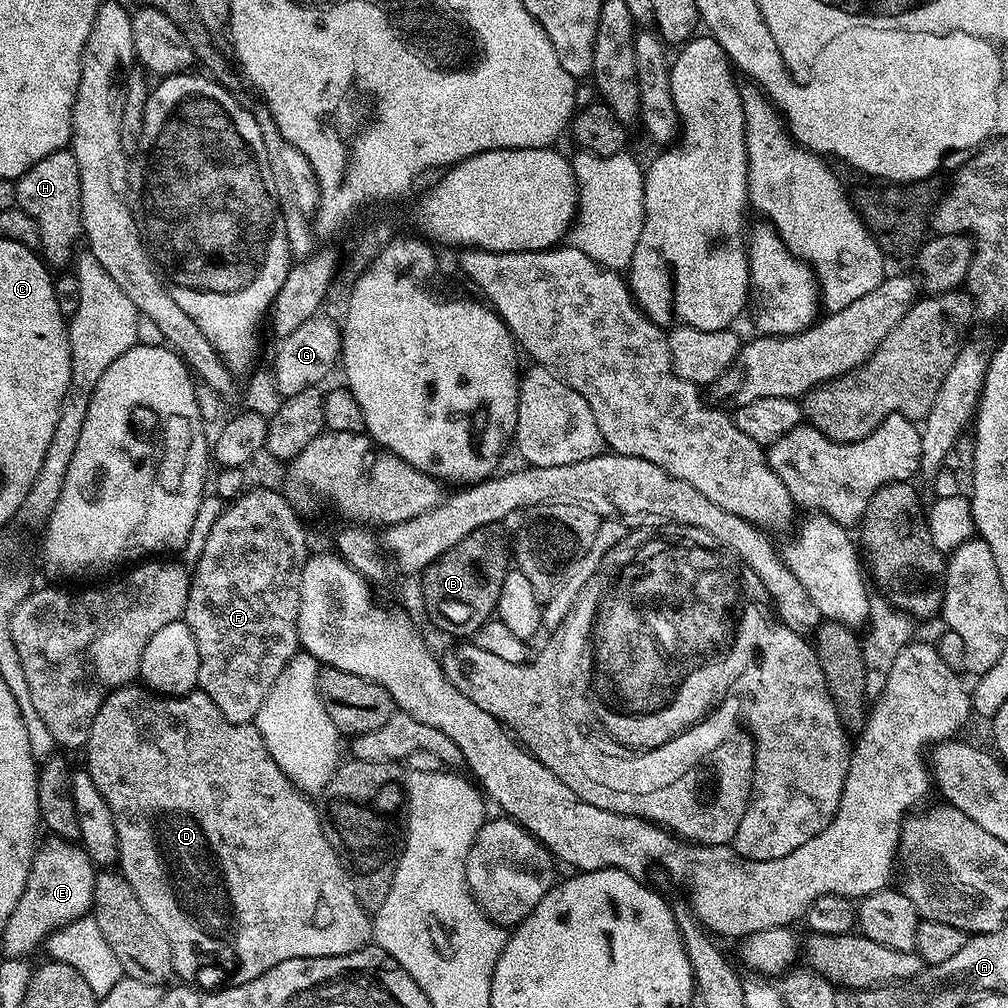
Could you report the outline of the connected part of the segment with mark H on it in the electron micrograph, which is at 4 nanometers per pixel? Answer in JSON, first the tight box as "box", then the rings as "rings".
{"box":[15,150,82,265],"rings":[[[61,150],[54,154],[46,154],[26,174],[22,174],[15,181],[16,188],[15,203],[38,226],[40,235],[39,251],[43,259],[49,265],[64,264],[68,259],[71,261],[72,247],[82,236],[80,226],[80,179],[78,178],[78,162],[70,150]]]}

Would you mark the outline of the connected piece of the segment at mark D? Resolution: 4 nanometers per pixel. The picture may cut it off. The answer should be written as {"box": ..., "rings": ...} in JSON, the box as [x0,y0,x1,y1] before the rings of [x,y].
{"box":[86,683,374,990],"rings":[[[130,683],[125,684],[123,688],[115,688],[112,692],[109,692],[107,698],[102,702],[98,714],[94,714],[94,722],[90,726],[90,738],[86,745],[86,753],[88,752],[86,770],[90,774],[94,786],[98,786],[98,794],[102,794],[102,798],[106,798],[106,806],[110,806],[110,814],[114,818],[114,830],[118,834],[118,854],[120,855],[118,871],[121,876],[126,878],[126,882],[130,882],[134,894],[138,894],[138,902],[142,906],[142,910],[146,910],[146,914],[150,914],[150,918],[159,926],[162,934],[166,934],[166,942],[170,942],[172,947],[173,973],[177,977],[180,975],[179,979],[183,983],[195,986],[197,989],[219,990],[222,988],[233,988],[239,984],[250,982],[254,978],[266,974],[266,970],[278,966],[278,962],[286,962],[290,958],[326,958],[327,956],[337,956],[338,954],[354,954],[358,950],[369,947],[374,940],[372,931],[373,917],[370,915],[369,909],[364,908],[360,904],[360,900],[356,896],[356,891],[352,885],[352,879],[342,866],[338,854],[334,854],[334,850],[324,833],[324,827],[320,824],[320,814],[317,805],[313,801],[311,804],[308,801],[311,799],[301,792],[300,789],[294,787],[290,782],[290,778],[286,778],[286,774],[278,766],[278,762],[274,762],[274,758],[270,758],[270,750],[266,750],[266,742],[262,742],[262,734],[256,728],[255,723],[231,724],[218,710],[218,706],[214,706],[214,702],[210,702],[208,695],[199,690],[187,692],[184,696],[161,696],[147,686],[136,687],[135,683]]]}

